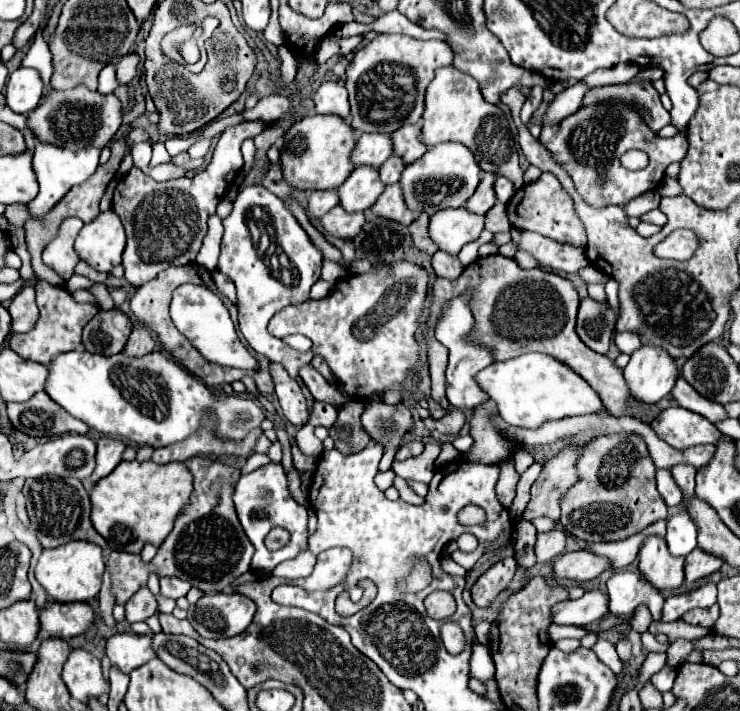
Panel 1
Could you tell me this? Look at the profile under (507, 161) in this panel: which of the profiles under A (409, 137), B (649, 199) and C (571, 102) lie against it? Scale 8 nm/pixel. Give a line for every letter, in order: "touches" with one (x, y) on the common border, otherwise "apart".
A: touches (421, 136)
B: apart
C: apart

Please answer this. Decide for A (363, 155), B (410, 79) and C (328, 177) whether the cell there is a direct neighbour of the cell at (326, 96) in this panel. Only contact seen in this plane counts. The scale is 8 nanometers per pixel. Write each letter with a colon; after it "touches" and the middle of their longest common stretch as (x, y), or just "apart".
A: apart
B: touches (348, 99)
C: touches (332, 114)

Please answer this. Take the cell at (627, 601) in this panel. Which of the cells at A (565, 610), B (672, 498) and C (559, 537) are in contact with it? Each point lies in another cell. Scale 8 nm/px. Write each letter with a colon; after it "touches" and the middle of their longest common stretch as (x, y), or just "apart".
A: touches (608, 602)
B: apart
C: apart

